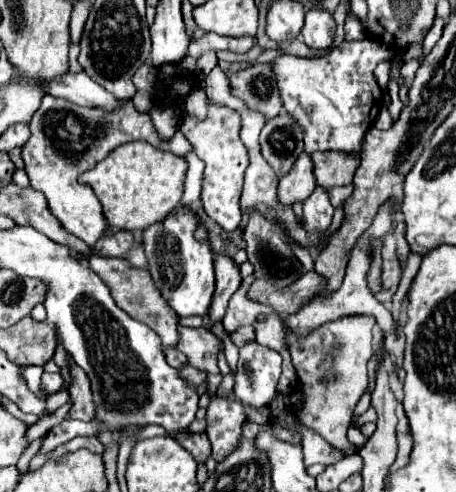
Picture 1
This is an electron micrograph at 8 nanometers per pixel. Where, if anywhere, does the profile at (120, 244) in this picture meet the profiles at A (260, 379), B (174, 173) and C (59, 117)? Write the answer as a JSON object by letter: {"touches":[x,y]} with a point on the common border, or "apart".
{"A":"apart","B":{"touches":[125,230]},"C":{"touches":[98,240]}}

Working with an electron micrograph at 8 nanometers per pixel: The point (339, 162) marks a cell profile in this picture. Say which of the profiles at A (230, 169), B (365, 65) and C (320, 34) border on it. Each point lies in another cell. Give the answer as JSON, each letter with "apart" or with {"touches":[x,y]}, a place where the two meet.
{"A":"apart","B":{"touches":[335,151]},"C":"apart"}

